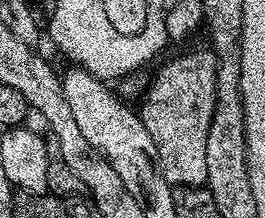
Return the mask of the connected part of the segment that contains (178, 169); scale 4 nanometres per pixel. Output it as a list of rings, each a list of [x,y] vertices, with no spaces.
[[[203,47],[196,53],[183,53],[175,57],[155,77],[155,82],[143,97],[143,106],[138,106],[139,118],[145,123],[145,131],[153,139],[159,156],[159,169],[172,187],[180,185],[206,186],[205,139],[209,139],[209,123],[213,123],[213,107],[217,91],[217,59],[210,48]]]

